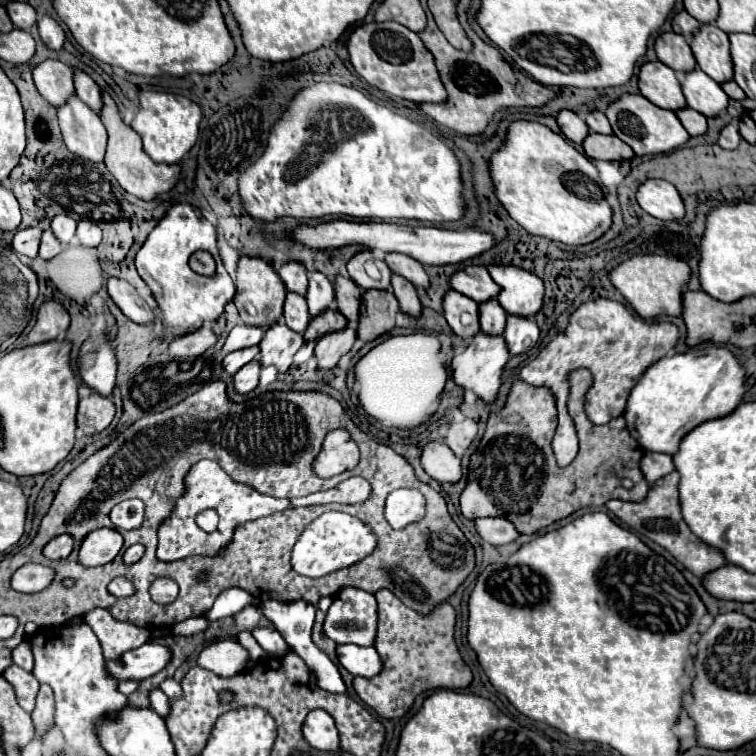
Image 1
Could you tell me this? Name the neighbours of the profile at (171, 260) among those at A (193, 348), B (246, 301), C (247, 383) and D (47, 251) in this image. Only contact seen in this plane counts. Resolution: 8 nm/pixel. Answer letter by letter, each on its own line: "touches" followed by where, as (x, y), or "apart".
A: touches (190, 333)
B: touches (235, 290)
C: apart
D: apart

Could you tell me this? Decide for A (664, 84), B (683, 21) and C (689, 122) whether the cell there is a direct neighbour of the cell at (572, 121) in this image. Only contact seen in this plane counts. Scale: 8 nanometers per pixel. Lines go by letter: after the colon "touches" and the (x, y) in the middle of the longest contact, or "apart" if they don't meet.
A: apart
B: apart
C: apart

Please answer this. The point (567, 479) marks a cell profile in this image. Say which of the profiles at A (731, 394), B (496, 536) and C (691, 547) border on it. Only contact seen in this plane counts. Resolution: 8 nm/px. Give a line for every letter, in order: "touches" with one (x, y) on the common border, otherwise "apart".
A: touches (636, 441)
B: touches (501, 518)
C: touches (629, 499)

